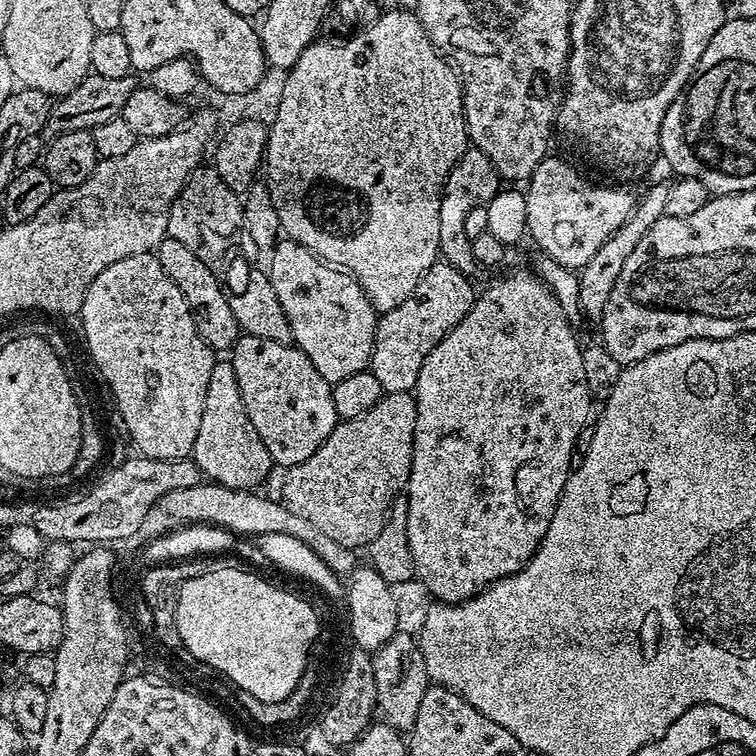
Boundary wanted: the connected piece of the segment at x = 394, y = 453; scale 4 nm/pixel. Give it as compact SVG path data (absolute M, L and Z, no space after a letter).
M389 392L370 410L366 410L366 414L340 420L330 438L326 438L326 442L322 442L322 446L306 458L306 462L298 462L298 466L283 473L284 485L279 493L283 504L290 514L298 514L298 518L311 522L317 530L322 530L322 534L334 538L334 542L342 542L342 546L353 550L367 549L374 538L382 534L392 500L407 489L417 418L416 398L412 392Z

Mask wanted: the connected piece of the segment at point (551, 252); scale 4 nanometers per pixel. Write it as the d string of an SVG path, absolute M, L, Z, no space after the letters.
M555 154L549 155L534 170L526 182L527 235L541 249L543 255L562 266L579 270L594 258L594 253L630 218L638 200L624 188L607 188L604 184L591 184L578 169Z

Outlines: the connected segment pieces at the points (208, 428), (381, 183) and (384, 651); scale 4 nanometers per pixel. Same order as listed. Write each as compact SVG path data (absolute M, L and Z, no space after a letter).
M217 359L210 370L210 382L206 385L206 406L202 406L202 422L198 425L198 438L192 447L191 459L200 467L201 477L227 488L259 489L259 484L274 471L270 454L266 446L262 446L262 438L258 438L258 430L254 430L250 414L246 414L246 406L242 406L242 390L238 390L234 366L227 359Z
M384 10L360 32L347 38L317 39L306 50L302 50L302 58L287 69L284 85L280 88L280 101L276 104L276 113L272 116L272 124L267 125L268 145L264 151L263 175L268 175L266 187L270 194L270 202L274 202L274 210L278 210L278 222L283 235L287 239L309 248L313 254L326 264L349 272L362 286L366 298L372 303L377 313L383 314L394 310L394 306L402 306L406 298L418 286L422 274L437 263L440 256L440 235L438 234L438 210L442 206L442 190L454 162L462 158L462 154L470 146L468 127L464 117L464 95L460 85L460 77L455 68L441 56L430 42L426 30L422 26L419 15L412 10Z
M397 630L382 647L374 653L374 690L376 706L383 723L401 734L411 733L414 722L418 722L418 709L430 681L426 674L426 658L422 658L419 639L405 630Z

